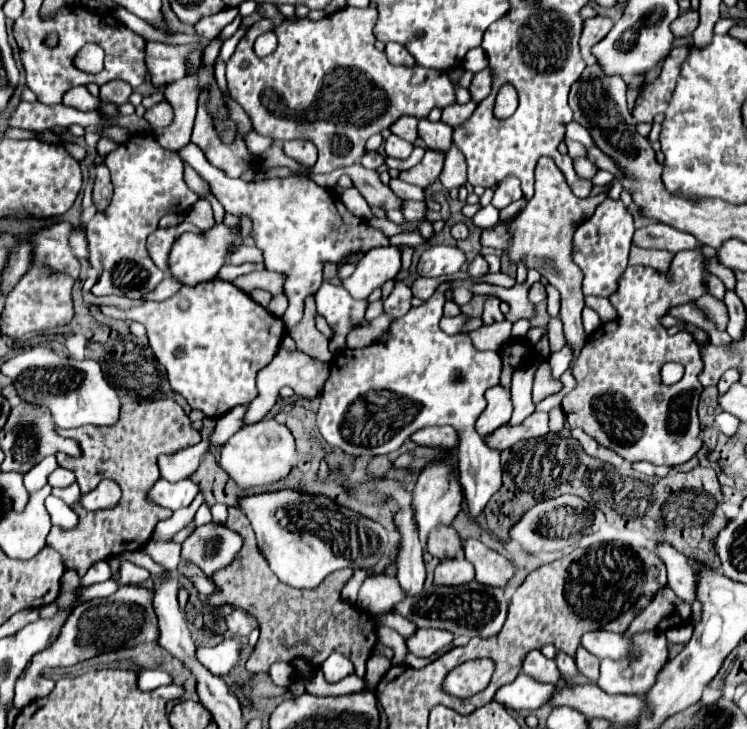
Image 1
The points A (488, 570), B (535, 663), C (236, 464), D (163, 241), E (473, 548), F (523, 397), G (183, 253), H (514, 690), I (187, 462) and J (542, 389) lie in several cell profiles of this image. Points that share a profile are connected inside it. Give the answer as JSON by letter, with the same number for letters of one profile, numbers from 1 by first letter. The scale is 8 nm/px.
{"A":1,"B":2,"C":3,"D":4,"E":1,"F":5,"G":6,"H":7,"I":8,"J":9}

